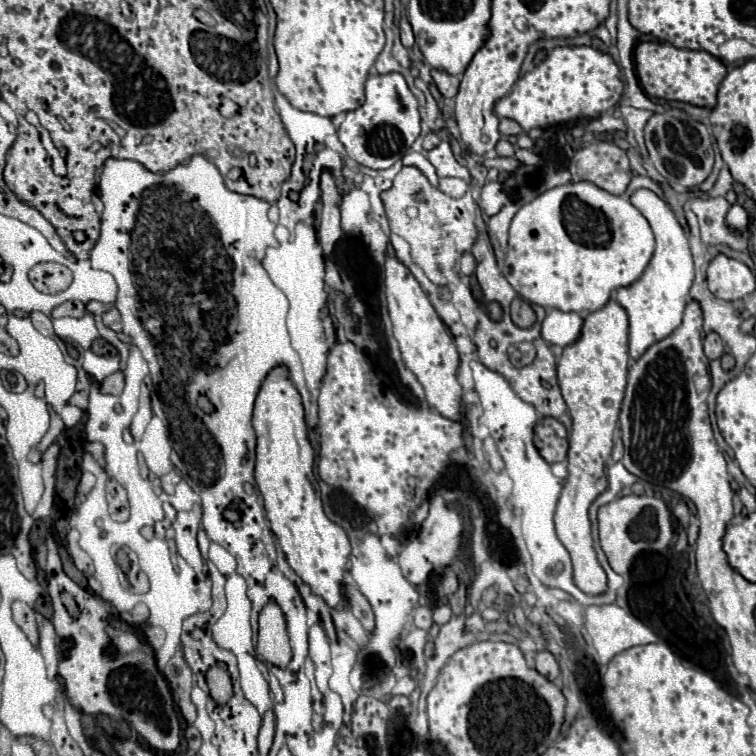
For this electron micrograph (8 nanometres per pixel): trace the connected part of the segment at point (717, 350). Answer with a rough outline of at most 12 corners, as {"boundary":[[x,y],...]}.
{"boundary":[[716,332],[704,338],[704,354],[714,360],[724,352],[724,342]]}

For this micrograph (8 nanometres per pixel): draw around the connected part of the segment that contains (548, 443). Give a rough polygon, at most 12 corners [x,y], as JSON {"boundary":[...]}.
{"boundary":[[556,418],[536,422],[534,444],[546,462],[568,452],[566,428]]}

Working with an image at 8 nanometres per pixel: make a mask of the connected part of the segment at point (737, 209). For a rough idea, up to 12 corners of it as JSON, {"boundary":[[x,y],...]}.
{"boundary":[[734,192],[726,198],[732,204],[726,216],[732,230],[746,232],[748,212],[736,204]]}

